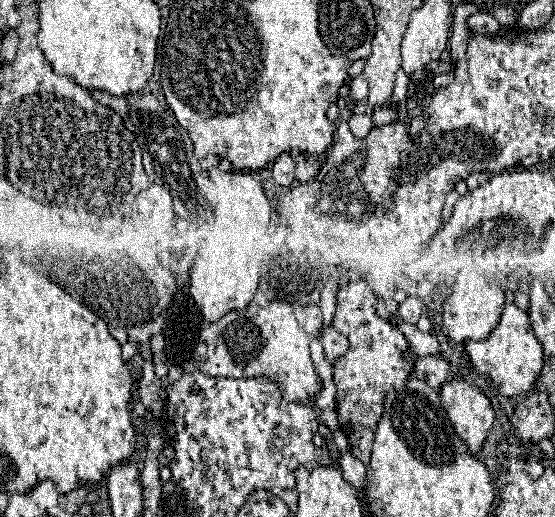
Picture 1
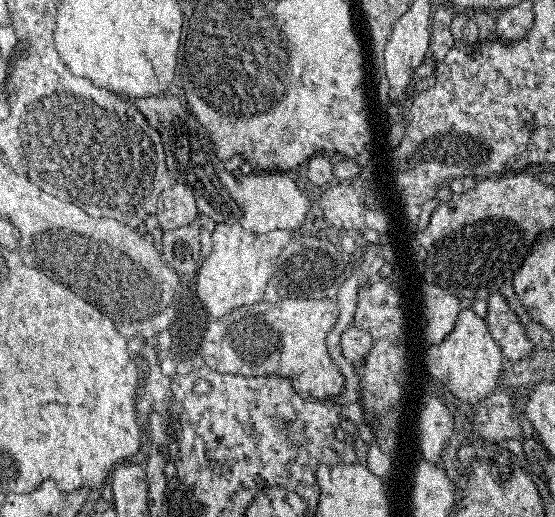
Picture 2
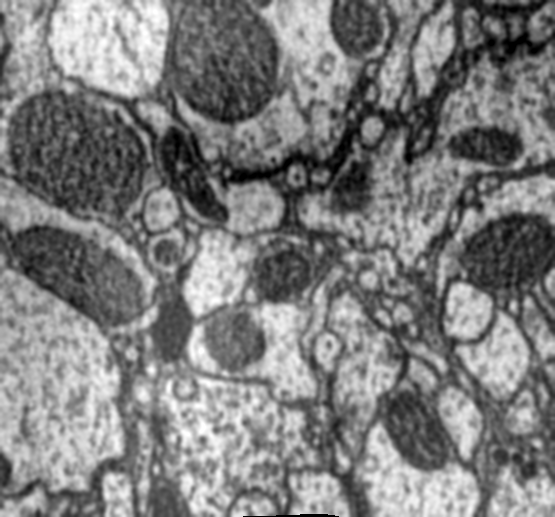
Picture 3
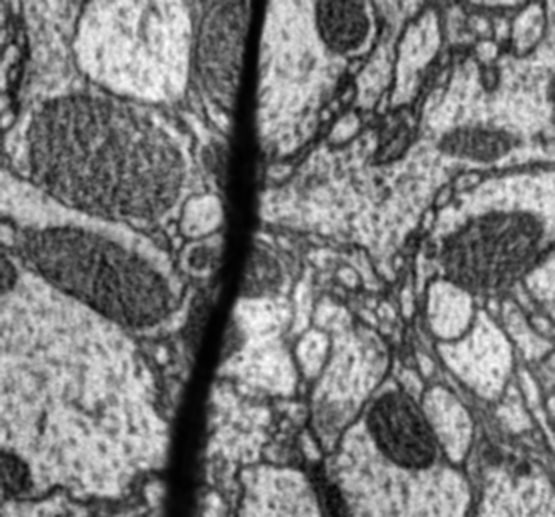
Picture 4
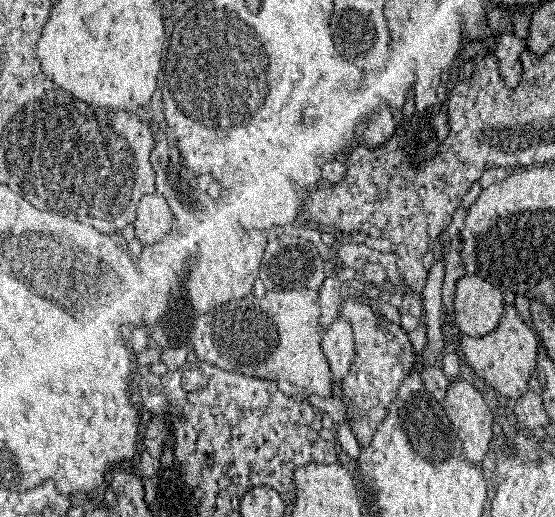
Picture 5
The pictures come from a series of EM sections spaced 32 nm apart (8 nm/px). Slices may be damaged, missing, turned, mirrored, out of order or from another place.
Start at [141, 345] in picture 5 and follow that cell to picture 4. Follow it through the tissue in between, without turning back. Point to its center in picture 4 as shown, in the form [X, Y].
[162, 355]

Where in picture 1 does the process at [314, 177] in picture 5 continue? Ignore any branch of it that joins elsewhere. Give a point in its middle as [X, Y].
[284, 174]

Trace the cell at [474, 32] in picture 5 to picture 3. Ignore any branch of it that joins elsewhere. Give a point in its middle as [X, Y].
[472, 37]

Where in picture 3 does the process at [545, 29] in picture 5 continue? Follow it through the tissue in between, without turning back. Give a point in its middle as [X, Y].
[542, 21]

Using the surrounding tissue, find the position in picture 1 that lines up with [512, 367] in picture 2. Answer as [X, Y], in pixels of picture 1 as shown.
[551, 365]

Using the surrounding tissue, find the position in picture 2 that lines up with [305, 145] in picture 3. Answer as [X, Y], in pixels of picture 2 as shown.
[329, 142]

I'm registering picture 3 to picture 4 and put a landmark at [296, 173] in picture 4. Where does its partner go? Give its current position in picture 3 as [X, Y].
[337, 179]

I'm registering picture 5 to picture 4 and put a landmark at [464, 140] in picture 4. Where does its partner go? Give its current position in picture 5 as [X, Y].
[490, 135]

